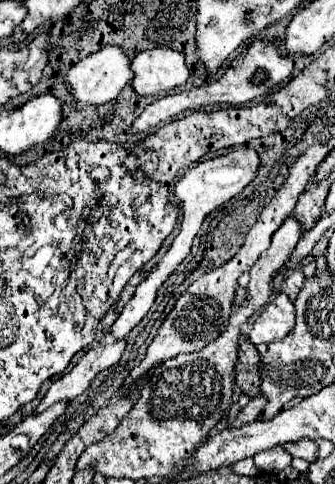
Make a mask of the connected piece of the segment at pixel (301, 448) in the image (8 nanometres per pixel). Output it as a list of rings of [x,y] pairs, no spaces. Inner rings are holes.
[[[296,441],[292,445],[284,447],[292,457],[300,457],[306,461],[316,461],[318,459],[318,445],[314,441]]]

